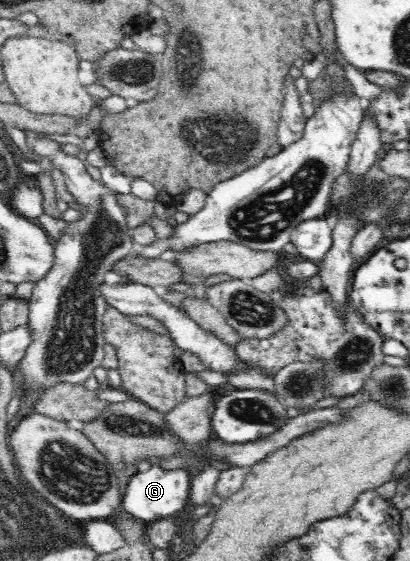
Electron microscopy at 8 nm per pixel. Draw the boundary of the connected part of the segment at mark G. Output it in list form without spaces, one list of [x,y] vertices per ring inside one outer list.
[[[158,465],[143,467],[141,471],[130,477],[130,483],[122,501],[124,510],[135,518],[149,523],[167,518],[186,507],[190,484],[190,474],[183,469],[166,470]]]

